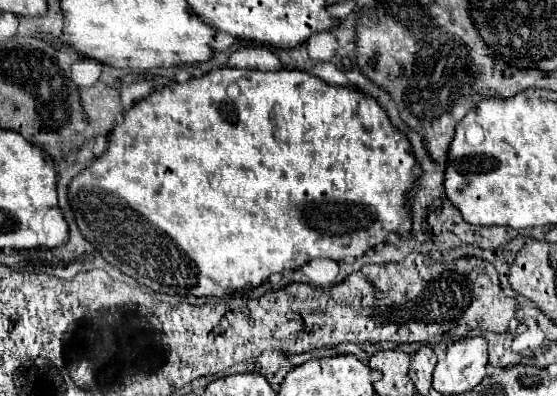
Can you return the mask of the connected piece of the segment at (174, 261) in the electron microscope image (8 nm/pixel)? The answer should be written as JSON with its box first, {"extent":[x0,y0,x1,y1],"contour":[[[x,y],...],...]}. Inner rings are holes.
{"extent":[68,68,418,296],"contour":[[[218,68],[218,70],[212,70],[212,72],[204,74],[204,76],[200,76],[200,78],[188,80],[186,84],[172,82],[172,84],[164,86],[160,92],[152,92],[150,96],[146,96],[146,98],[134,102],[134,104],[128,108],[128,112],[124,112],[122,124],[116,124],[116,126],[110,130],[106,152],[102,152],[98,158],[94,158],[94,162],[92,162],[86,170],[82,170],[82,172],[72,180],[72,184],[68,186],[68,204],[70,204],[72,212],[74,212],[74,220],[76,220],[78,228],[80,228],[80,234],[82,234],[92,246],[96,246],[96,250],[102,254],[102,258],[104,258],[106,262],[110,262],[112,266],[120,268],[126,276],[138,280],[140,284],[148,286],[148,288],[154,290],[154,292],[162,292],[162,294],[172,294],[172,296],[212,296],[212,294],[214,294],[214,296],[216,296],[216,294],[224,294],[224,292],[228,292],[228,294],[248,292],[248,290],[260,286],[262,280],[268,278],[270,274],[282,272],[282,270],[298,270],[298,268],[302,268],[306,262],[310,262],[310,260],[314,260],[314,258],[332,258],[332,260],[336,260],[336,262],[340,262],[340,260],[344,260],[344,258],[360,258],[360,256],[364,256],[370,248],[374,248],[376,244],[386,242],[390,234],[396,234],[396,232],[406,234],[406,232],[410,230],[412,222],[410,222],[410,216],[404,214],[404,210],[402,210],[402,206],[404,206],[404,192],[412,188],[416,176],[418,176],[418,174],[414,174],[414,154],[412,154],[412,148],[410,148],[408,138],[406,138],[404,134],[396,132],[396,130],[390,126],[390,120],[388,120],[384,108],[380,108],[378,102],[376,102],[372,96],[368,96],[368,94],[364,94],[364,92],[360,92],[360,90],[354,90],[352,86],[328,86],[328,84],[324,84],[322,80],[318,80],[316,76],[310,76],[308,72],[300,72],[300,70],[260,72],[260,70],[240,70],[240,68]],[[230,82],[236,82],[236,84],[240,86],[240,96],[238,96],[236,100],[228,100],[228,96],[226,96],[226,86],[228,86]],[[276,100],[284,100],[284,110],[282,110],[282,112],[278,110],[278,114],[276,114]]]}

